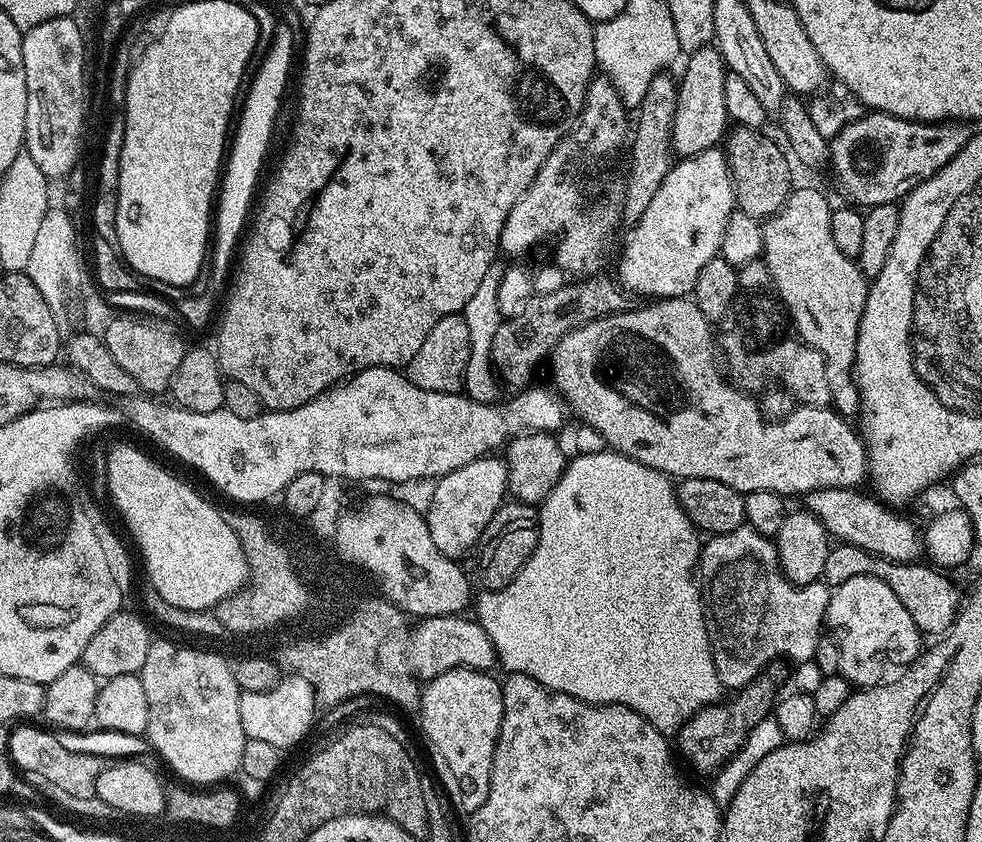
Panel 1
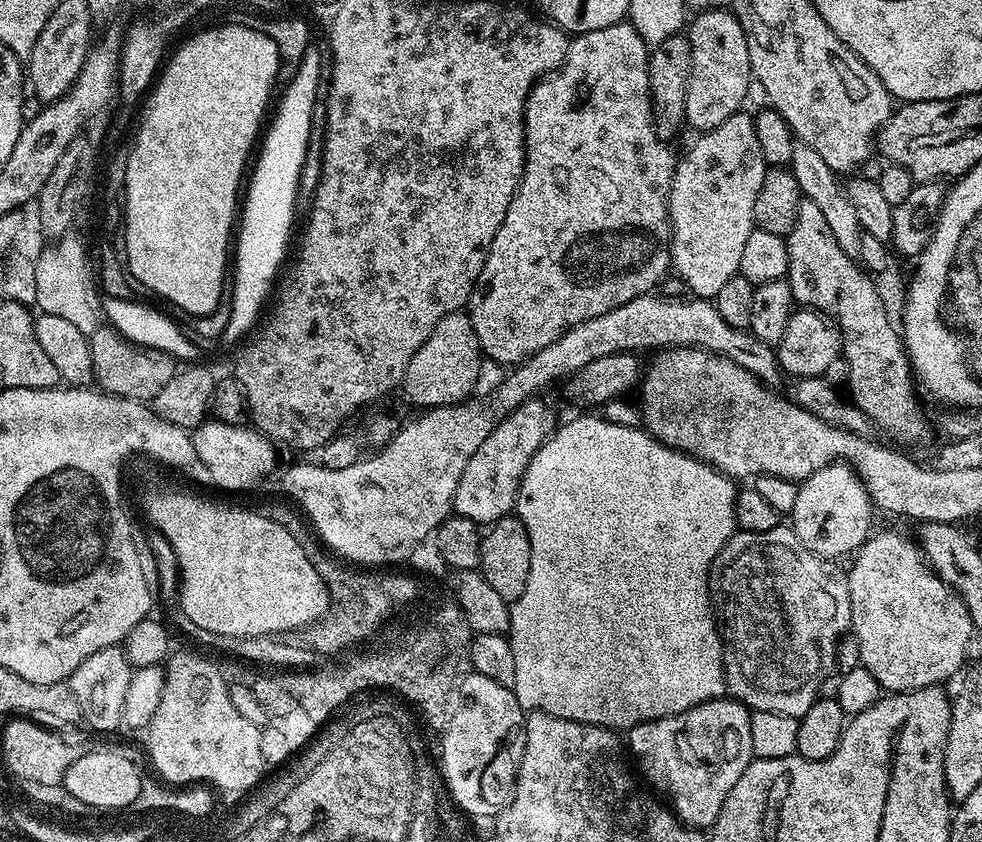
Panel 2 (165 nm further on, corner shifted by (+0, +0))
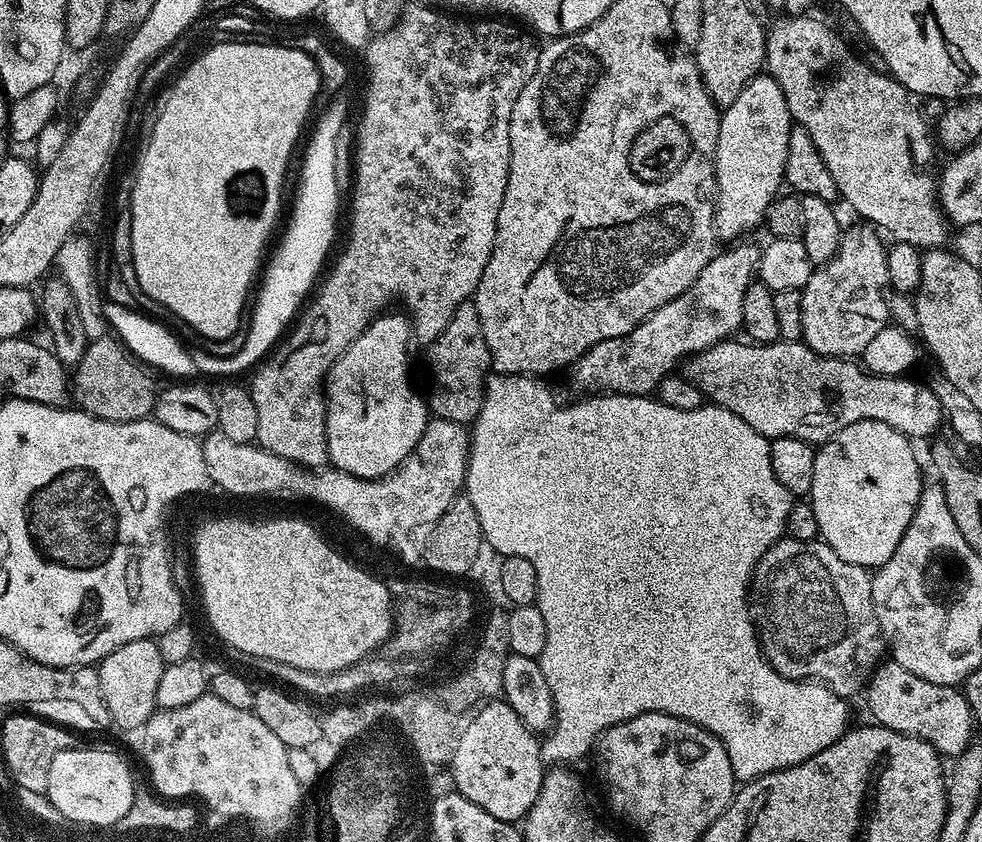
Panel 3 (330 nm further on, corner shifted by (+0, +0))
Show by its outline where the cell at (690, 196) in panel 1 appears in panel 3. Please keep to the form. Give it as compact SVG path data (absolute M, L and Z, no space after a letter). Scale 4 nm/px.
M761 74L752 79L730 102L728 108L720 114L718 126L718 146L716 147L716 195L715 218L716 234L721 241L736 242L747 232L752 232L756 227L765 223L768 207L776 200L778 193L784 184L784 167L786 166L786 150L790 146L790 130L794 127L794 121L790 110L786 106L786 94L774 82L774 78L767 74Z

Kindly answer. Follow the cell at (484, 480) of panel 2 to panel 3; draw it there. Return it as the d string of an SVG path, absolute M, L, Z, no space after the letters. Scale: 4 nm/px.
M748 242L717 251L681 296L654 310L630 334L598 342L569 365L570 384L576 393L647 396L659 389L665 376L685 358L735 337L742 328L742 298L760 266L761 249L744 243Z

